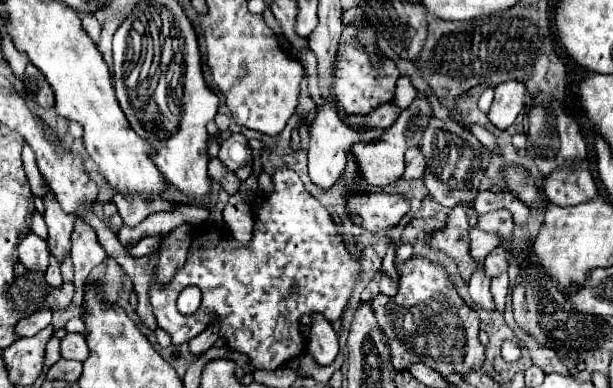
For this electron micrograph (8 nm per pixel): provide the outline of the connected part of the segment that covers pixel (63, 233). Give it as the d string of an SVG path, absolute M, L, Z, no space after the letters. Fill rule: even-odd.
M52 193L46 195L44 205L46 205L44 221L48 225L48 249L50 249L50 255L56 257L58 263L62 263L70 253L70 235L74 231L74 217L66 215L60 209Z

